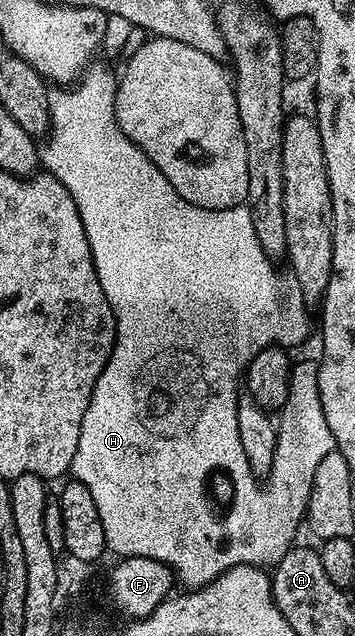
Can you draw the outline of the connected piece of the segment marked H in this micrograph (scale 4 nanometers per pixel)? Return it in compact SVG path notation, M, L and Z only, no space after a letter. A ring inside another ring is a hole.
M95 60L89 66L84 80L77 86L77 89L79 88L78 93L70 93L74 91L67 91L62 87L54 87L49 90L49 140L45 142L45 144L47 143L46 146L44 144L41 146L40 161L45 172L52 174L56 179L60 179L60 183L64 183L64 187L68 187L68 195L72 195L72 199L76 199L76 207L80 211L80 219L84 219L84 231L88 235L88 243L92 247L92 259L96 263L96 275L100 279L100 287L104 287L104 295L108 299L108 303L114 301L112 311L118 309L118 315L115 317L116 335L126 333L126 325L122 325L122 321L126 321L126 317L130 317L130 337L138 337L138 369L134 369L134 357L126 357L126 353L122 353L122 345L116 345L118 346L118 353L112 351L100 379L96 379L92 399L88 403L88 411L84 411L84 419L80 423L80 443L76 447L76 455L70 464L70 473L73 480L84 483L84 487L88 487L88 491L92 494L92 499L96 503L96 511L100 511L100 523L104 523L104 539L106 540L107 550L111 554L113 552L118 553L114 555L119 558L147 557L148 559L156 559L161 565L167 565L168 568L173 569L175 578L181 584L183 581L186 584L183 586L187 590L193 591L201 589L209 581L215 581L221 573L228 571L234 565L273 566L292 548L295 544L294 536L298 533L298 524L300 526L303 524L306 515L306 504L314 486L316 467L320 467L320 459L324 459L324 455L335 452L336 446L332 431L328 431L328 419L324 419L324 407L320 407L319 362L317 360L302 361L299 365L297 362L292 369L292 392L290 398L286 401L284 410L284 416L286 416L284 451L279 452L276 457L278 486L275 487L274 493L265 493L258 486L261 485L259 478L255 477L254 472L250 470L248 457L244 455L244 447L240 444L240 427L236 427L236 407L240 396L239 390L230 393L230 389L222 389L222 381L230 381L230 377L234 377L241 382L250 361L257 355L259 350L254 347L254 321L258 321L258 317L254 317L254 313L252 313L250 319L238 319L238 317L222 319L220 317L220 319L214 321L210 313L202 317L202 309L200 309L202 305L198 303L198 293L196 293L198 291L196 283L198 281L208 281L208 277L210 277L210 281L212 281L212 277L214 277L214 281L234 281L226 273L218 273L220 269L224 271L224 267L206 267L206 265L255 265L252 269L250 267L244 269L244 273L248 271L246 281L256 281L257 278L264 275L263 269L258 267L258 261L254 261L254 245L260 245L260 239L254 241L256 227L250 229L252 215L249 208L246 207L237 209L196 207L192 203L188 203L188 199L184 199L178 194L176 187L172 187L172 183L168 183L168 179L164 179L160 167L156 167L156 163L152 163L152 159L148 159L148 155L144 155L144 151L140 146L132 143L128 139L128 135L124 135L124 131L120 131L120 123L116 119L116 95L118 94L119 78L116 73L113 73L105 65L107 62L101 60ZM77 121L78 141L62 141L69 135L70 125L76 124ZM142 369L162 369L162 373L170 373L170 377L182 377L182 373L186 373L186 377L214 377L214 381L218 381L218 389L190 389L190 385L186 385L186 381L182 381L182 385L166 385L166 377L162 377L162 381L154 381L154 373L142 373ZM214 472L223 473L226 476L227 483L230 484L230 506L223 513L214 506L213 499L206 494L206 480ZM258 541L266 541L266 553L258 553Z

